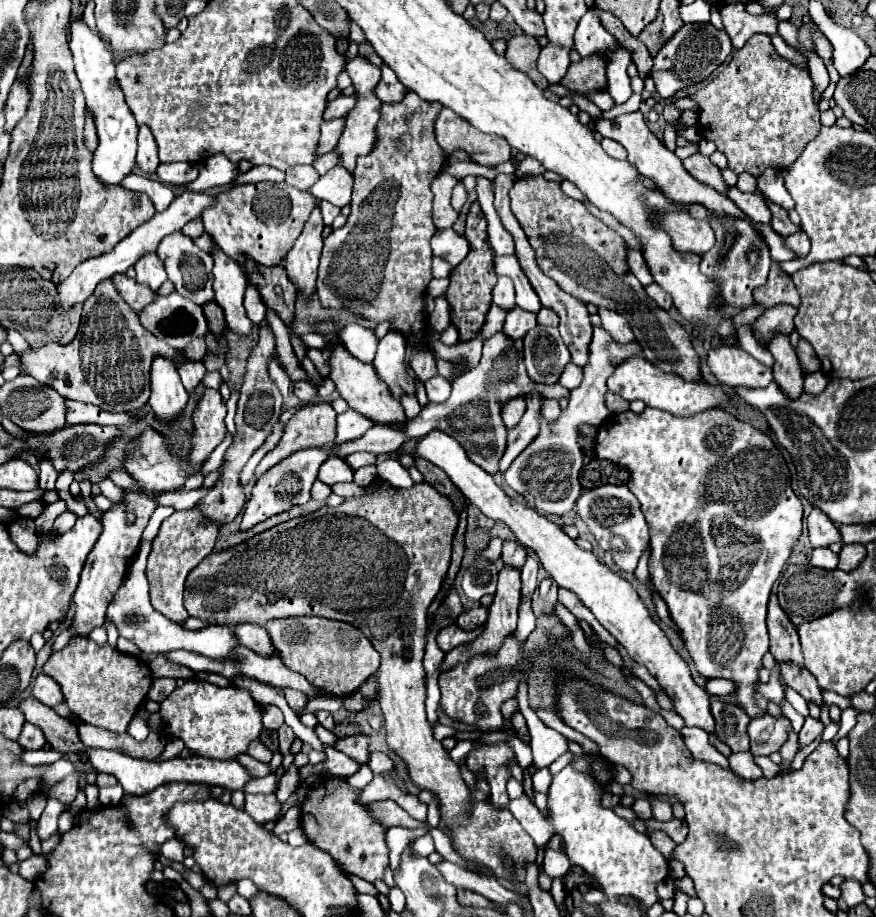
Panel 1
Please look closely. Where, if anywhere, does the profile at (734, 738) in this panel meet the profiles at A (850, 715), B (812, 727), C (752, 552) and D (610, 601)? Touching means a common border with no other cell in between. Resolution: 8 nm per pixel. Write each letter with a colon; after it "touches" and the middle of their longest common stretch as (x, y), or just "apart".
A: apart
B: apart
C: touches (743, 709)
D: touches (712, 716)

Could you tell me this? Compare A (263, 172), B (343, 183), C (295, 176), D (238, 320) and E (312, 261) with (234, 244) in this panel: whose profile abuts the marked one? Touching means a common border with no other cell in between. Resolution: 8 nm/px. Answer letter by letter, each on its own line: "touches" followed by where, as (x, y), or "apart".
A: touches (261, 181)
B: touches (313, 196)
C: touches (296, 187)
D: touches (227, 255)
E: touches (300, 232)

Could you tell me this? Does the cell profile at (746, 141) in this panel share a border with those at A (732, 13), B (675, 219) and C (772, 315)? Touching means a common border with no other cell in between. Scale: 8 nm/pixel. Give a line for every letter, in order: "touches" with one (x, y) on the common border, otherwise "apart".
A: touches (753, 35)
B: apart
C: apart

